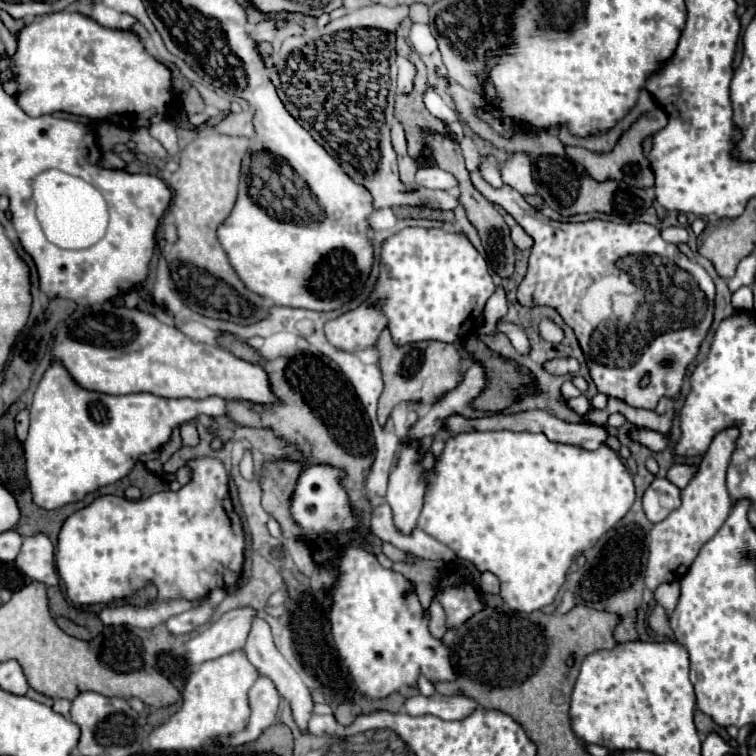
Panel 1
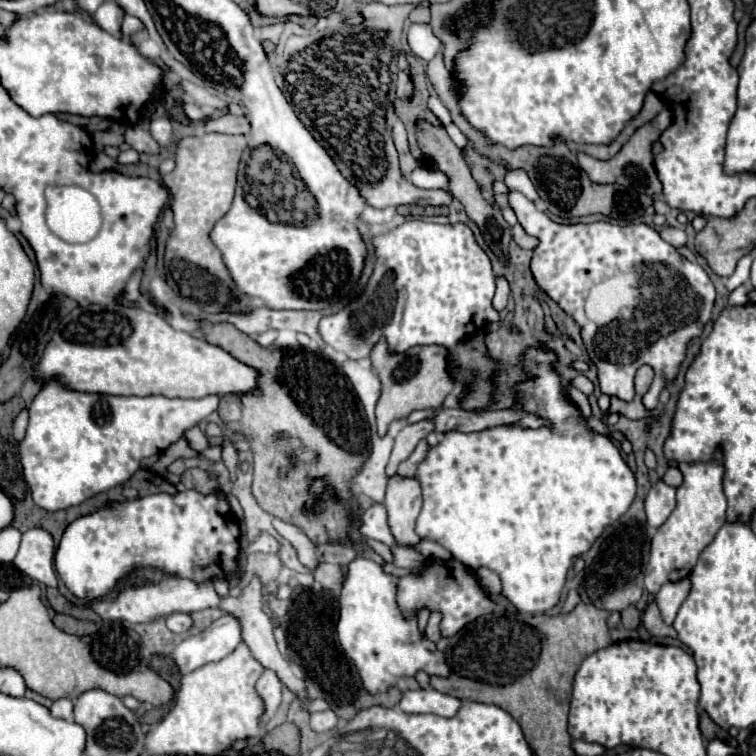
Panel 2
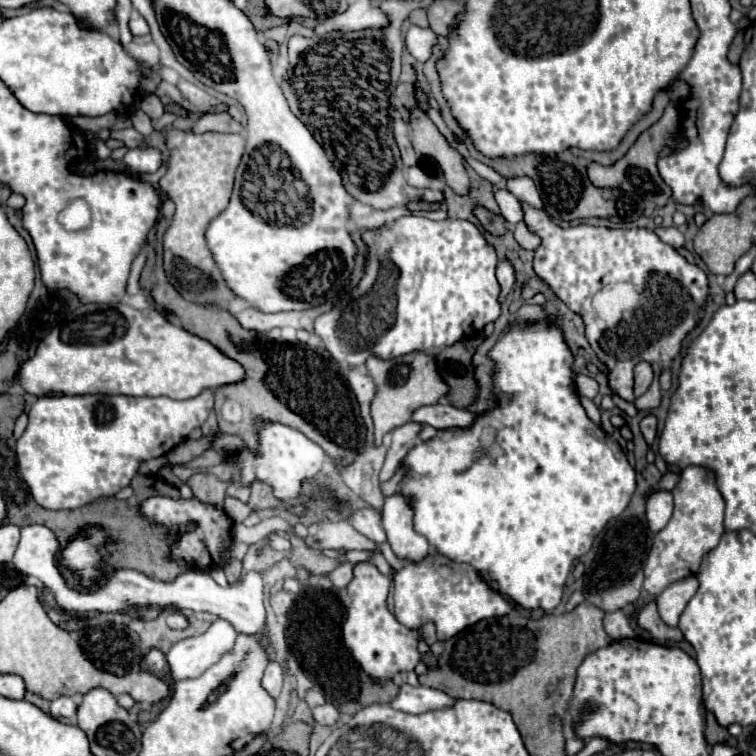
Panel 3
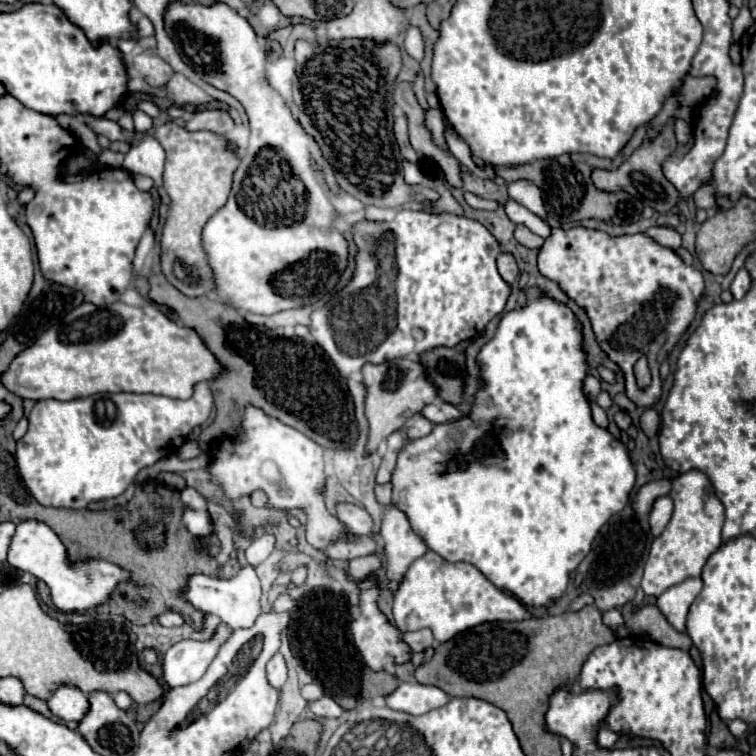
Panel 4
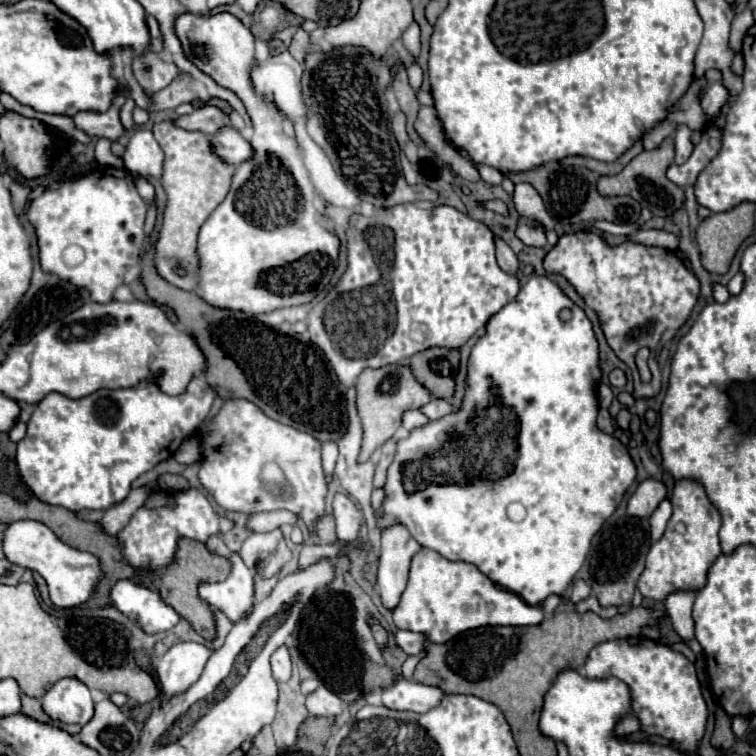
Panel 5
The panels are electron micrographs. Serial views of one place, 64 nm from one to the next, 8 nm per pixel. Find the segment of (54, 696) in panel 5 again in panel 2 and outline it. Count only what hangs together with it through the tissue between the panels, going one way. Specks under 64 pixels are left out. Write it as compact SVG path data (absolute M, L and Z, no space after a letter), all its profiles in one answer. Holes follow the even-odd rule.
M60 698L60 700L54 700L54 704L50 706L50 714L56 716L56 718L70 720L72 718L72 708L74 708L74 702L72 700Z

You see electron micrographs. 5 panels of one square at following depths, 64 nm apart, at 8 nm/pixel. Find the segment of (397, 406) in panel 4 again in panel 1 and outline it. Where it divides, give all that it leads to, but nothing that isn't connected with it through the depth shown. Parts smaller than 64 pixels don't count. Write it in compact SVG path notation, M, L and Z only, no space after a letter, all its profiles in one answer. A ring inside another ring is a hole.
M388 328L382 330L378 342L378 366L384 378L384 392L378 402L378 422L384 426L390 418L392 410L400 402L408 404L434 404L440 400L446 392L456 388L458 384L458 364L460 364L460 352L454 344L444 342L416 342L408 346L394 346Z

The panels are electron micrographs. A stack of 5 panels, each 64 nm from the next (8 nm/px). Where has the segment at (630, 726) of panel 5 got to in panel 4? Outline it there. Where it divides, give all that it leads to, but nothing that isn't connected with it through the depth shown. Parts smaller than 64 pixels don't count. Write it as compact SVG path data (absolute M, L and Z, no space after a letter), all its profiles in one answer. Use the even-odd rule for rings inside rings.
M602 728L600 734L598 734L598 744L602 748L612 748L614 742L616 742L616 738L620 738L620 734L612 732L612 728Z

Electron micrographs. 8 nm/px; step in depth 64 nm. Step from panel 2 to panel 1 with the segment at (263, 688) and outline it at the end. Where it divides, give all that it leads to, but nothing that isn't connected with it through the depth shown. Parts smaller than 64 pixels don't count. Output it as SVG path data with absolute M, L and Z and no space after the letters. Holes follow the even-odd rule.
M260 676L250 688L250 708L252 708L250 724L246 726L244 732L234 734L230 738L230 746L242 746L256 740L268 726L272 726L278 704L280 704L280 694L276 686L272 686L272 680L268 676Z

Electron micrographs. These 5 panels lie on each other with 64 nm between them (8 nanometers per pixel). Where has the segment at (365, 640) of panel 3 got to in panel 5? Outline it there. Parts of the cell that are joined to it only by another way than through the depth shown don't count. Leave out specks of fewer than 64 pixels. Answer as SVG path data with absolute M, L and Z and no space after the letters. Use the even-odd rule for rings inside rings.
M372 618L370 622L370 628L372 628L372 634L374 634L374 640L376 640L376 644L378 646L386 646L386 640L388 640L388 634L386 634L386 630Z

